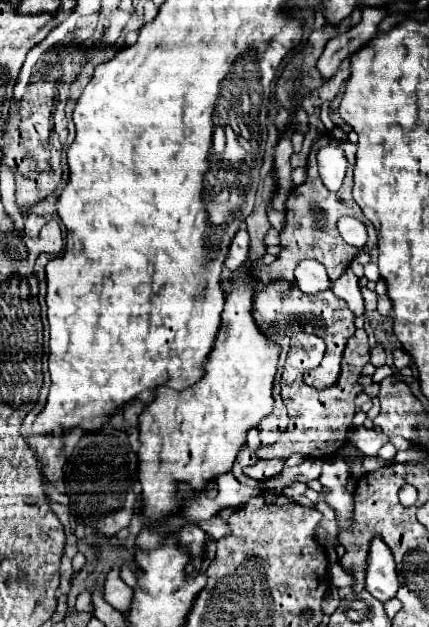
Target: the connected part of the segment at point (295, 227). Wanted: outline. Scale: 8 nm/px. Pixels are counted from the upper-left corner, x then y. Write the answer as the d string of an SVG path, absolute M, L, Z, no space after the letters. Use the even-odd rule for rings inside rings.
M315 153L309 155L309 165L307 165L307 181L299 187L295 187L291 193L289 193L289 199L285 203L285 227L281 231L281 251L277 255L277 259L269 265L269 267L263 267L259 271L259 283L273 283L273 281L287 281L287 293L289 293L289 287L293 287L293 269L297 267L299 261L303 259L311 259L315 257L317 261L321 261L329 273L329 279L335 281L339 279L339 275L349 267L349 263L359 255L361 249L357 247L351 247L347 245L339 231L337 231L337 219L343 217L343 215L351 215L351 217L357 217L359 221L367 227L371 227L371 223L367 221L367 217L363 215L363 211L359 209L359 205L355 203L353 195L351 195L351 189L353 189L353 169L347 169L347 177L343 181L343 187L337 191L337 193L331 193L327 191L327 187L321 183L321 177L317 173L317 161L315 161ZM313 209L321 209L323 211L323 217L321 221L317 221L317 217L313 215Z

